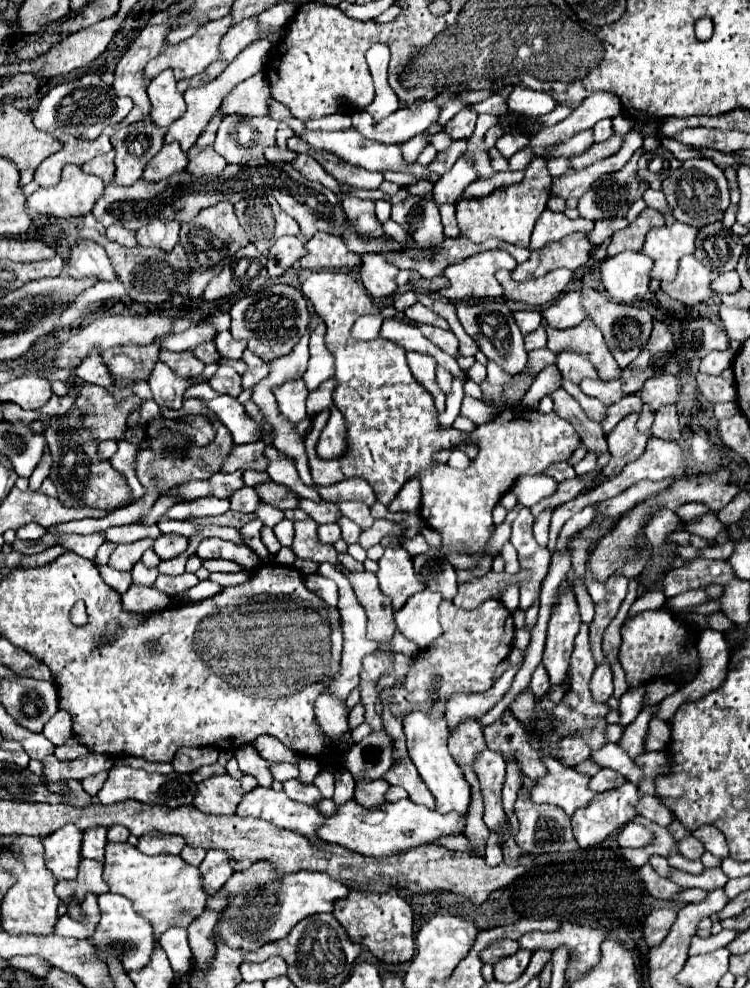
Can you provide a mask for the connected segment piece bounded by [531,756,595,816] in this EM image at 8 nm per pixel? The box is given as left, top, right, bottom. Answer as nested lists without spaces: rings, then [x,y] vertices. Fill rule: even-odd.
[[[541,756],[541,760],[547,766],[547,774],[543,778],[537,778],[531,788],[531,802],[535,804],[555,804],[563,808],[569,816],[577,808],[583,808],[591,802],[595,792],[587,788],[589,778],[575,772],[573,768],[561,766],[551,756]]]

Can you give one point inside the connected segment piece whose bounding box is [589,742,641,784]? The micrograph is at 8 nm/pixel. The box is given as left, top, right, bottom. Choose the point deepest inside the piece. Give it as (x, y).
(611, 756)

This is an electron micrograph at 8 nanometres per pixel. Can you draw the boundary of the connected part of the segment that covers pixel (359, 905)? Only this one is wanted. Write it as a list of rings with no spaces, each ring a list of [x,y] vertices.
[[[389,890],[383,894],[371,892],[349,892],[345,898],[335,902],[333,908],[335,918],[347,930],[349,940],[369,948],[369,952],[385,964],[401,964],[409,962],[415,952],[413,944],[413,912],[409,904],[397,894],[397,890]]]

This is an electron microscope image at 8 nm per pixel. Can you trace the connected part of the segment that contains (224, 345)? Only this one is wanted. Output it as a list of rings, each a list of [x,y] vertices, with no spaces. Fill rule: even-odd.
[[[229,330],[219,332],[217,338],[215,338],[215,344],[217,344],[217,350],[223,358],[233,358],[233,360],[239,360],[243,350],[247,348],[247,342],[245,340],[235,340]]]

